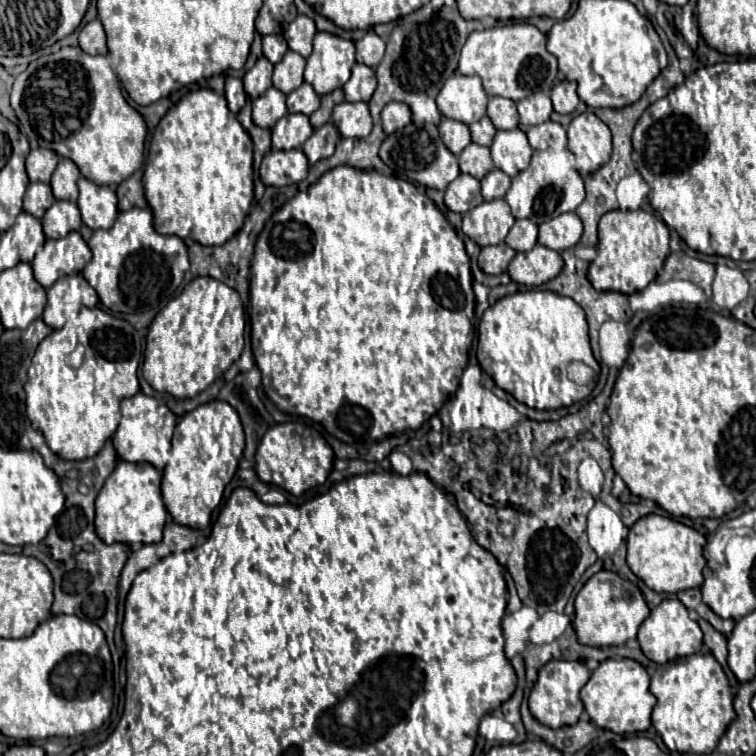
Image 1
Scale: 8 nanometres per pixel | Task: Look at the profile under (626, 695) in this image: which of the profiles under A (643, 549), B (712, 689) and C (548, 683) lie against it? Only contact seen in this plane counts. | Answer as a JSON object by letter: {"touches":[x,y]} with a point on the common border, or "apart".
{"A":"apart","B":{"touches":[655,701]},"C":{"touches":[579,693]}}

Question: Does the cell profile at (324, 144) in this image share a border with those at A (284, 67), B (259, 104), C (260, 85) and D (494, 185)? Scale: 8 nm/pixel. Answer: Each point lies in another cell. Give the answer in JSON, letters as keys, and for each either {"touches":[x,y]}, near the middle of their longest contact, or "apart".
{"A":"apart","B":"apart","C":"apart","D":"apart"}

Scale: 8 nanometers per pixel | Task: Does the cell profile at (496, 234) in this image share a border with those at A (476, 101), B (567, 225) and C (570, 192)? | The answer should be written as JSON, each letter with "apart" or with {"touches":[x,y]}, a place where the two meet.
{"A":"apart","B":"apart","C":{"touches":[509,208]}}

